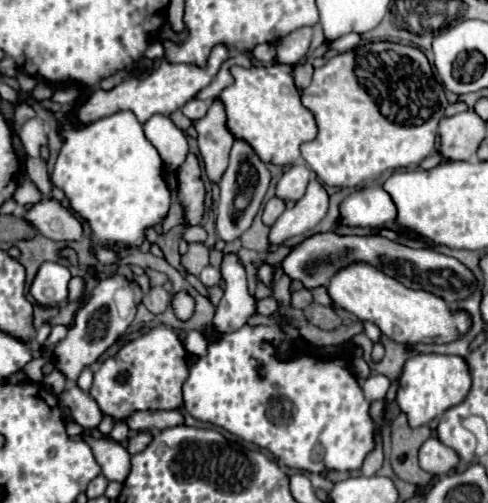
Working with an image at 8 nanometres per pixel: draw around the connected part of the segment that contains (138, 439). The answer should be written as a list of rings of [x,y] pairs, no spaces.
[[[138,432],[136,436],[132,436],[132,438],[128,440],[128,446],[126,446],[128,454],[132,456],[132,454],[142,452],[142,450],[150,444],[150,440],[152,440],[152,434],[150,434],[150,432]]]

